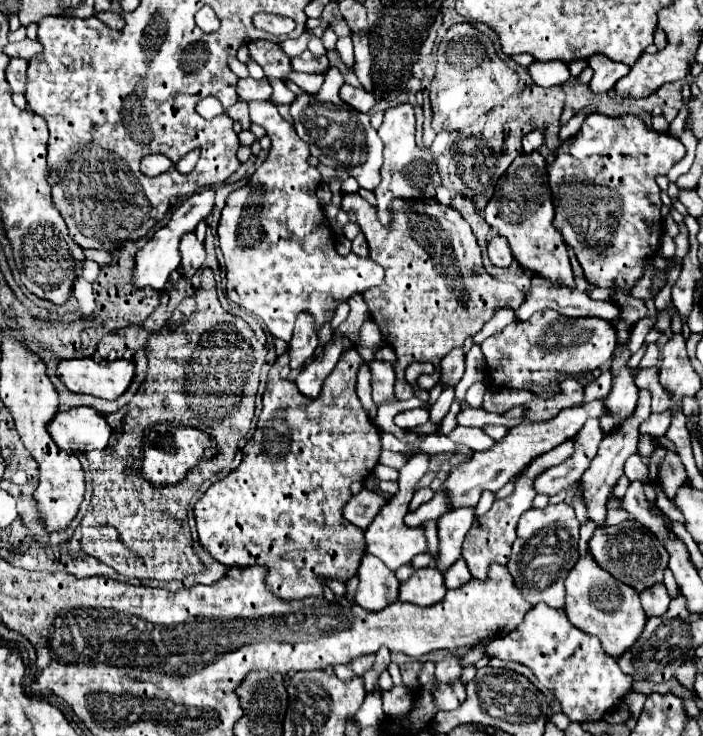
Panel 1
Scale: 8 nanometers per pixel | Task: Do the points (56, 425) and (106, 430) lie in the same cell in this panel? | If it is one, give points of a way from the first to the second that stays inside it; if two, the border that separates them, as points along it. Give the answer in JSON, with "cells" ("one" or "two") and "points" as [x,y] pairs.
{"cells":"one","points":[[58,428]]}

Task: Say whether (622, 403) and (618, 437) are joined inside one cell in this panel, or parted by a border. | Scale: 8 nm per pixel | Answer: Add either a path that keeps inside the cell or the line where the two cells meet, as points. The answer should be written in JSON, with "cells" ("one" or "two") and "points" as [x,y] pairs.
{"cells":"two","points":[[605,434],[609,433],[609,430],[614,429],[615,426],[621,425],[622,421],[625,421],[634,412],[639,399],[639,388]]}

